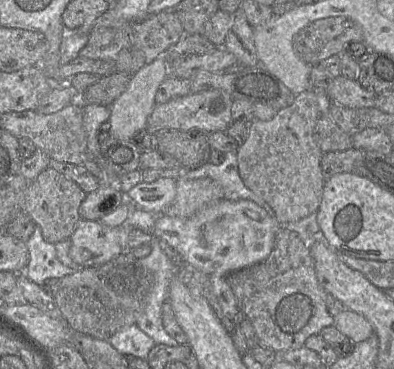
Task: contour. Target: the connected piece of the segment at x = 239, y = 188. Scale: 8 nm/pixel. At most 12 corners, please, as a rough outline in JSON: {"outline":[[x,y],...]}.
{"outline":[[236,151],[219,165],[208,162],[183,170],[190,179],[211,178],[225,199],[251,200],[268,213],[268,203],[243,183]]}

